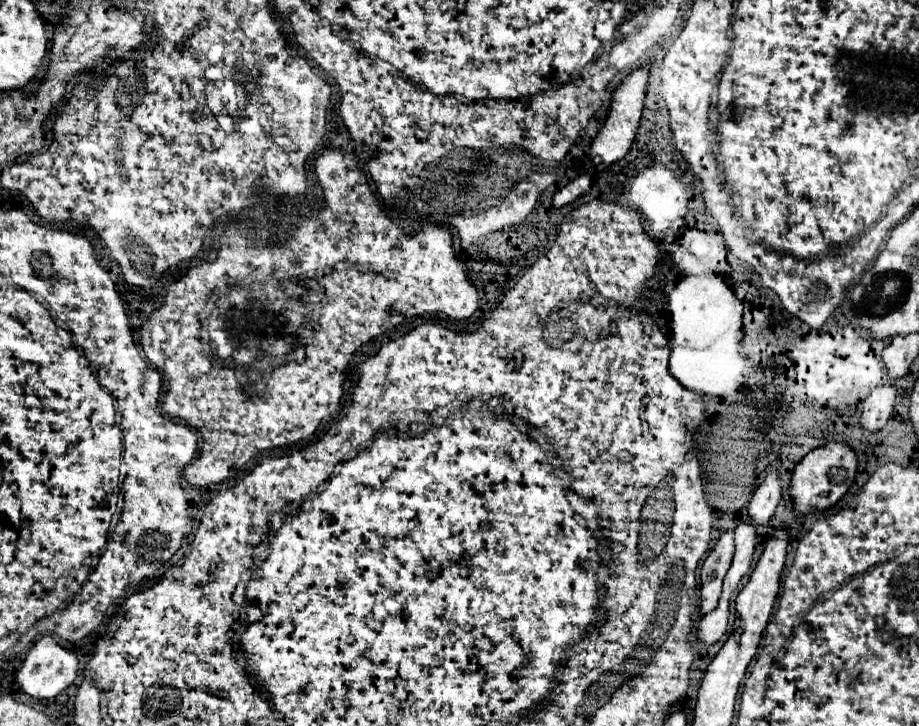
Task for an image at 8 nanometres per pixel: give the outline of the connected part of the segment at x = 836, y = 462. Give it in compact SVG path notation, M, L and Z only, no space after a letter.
M830 441L828 445L810 451L792 469L788 495L792 499L794 511L798 515L808 515L814 511L826 511L826 509L834 507L844 497L844 493L850 489L850 485L854 483L854 475L856 475L856 453L848 445Z

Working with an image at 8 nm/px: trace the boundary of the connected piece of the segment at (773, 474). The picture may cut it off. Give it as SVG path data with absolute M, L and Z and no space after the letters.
M770 471L764 479L764 483L754 491L750 503L748 503L748 517L752 525L766 525L776 505L782 497L782 483L780 483L780 471Z

